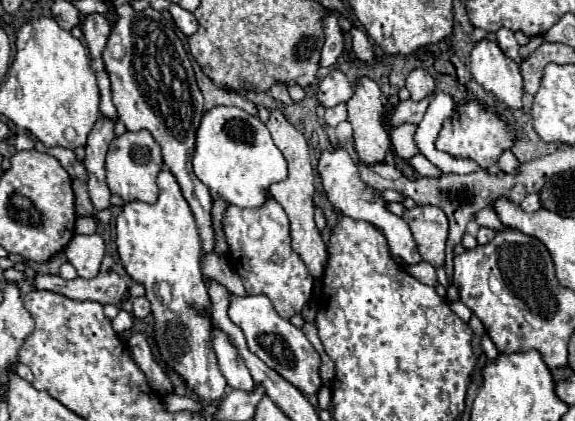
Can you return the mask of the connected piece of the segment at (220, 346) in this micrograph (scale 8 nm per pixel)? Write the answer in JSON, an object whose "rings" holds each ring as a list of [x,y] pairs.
{"rings":[[[212,328],[212,344],[214,344],[214,352],[218,356],[220,370],[222,370],[224,378],[228,380],[228,386],[244,390],[244,392],[254,392],[256,384],[254,384],[248,368],[244,366],[244,360],[240,358],[238,350],[232,346],[230,338],[224,332],[220,332],[218,328]]]}

